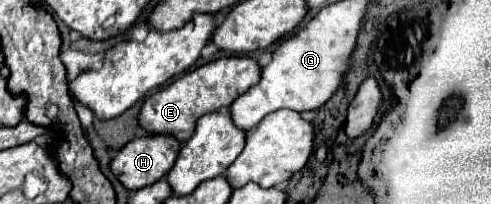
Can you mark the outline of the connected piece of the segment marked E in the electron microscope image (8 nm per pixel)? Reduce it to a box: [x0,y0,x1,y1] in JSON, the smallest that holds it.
[138,57,262,143]

